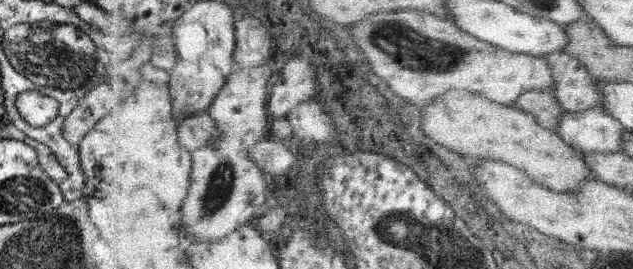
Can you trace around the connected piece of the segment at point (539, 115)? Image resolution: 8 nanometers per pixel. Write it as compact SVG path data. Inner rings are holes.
M529 90L518 97L514 106L532 114L540 126L552 130L558 129L562 114L566 112L551 90Z

